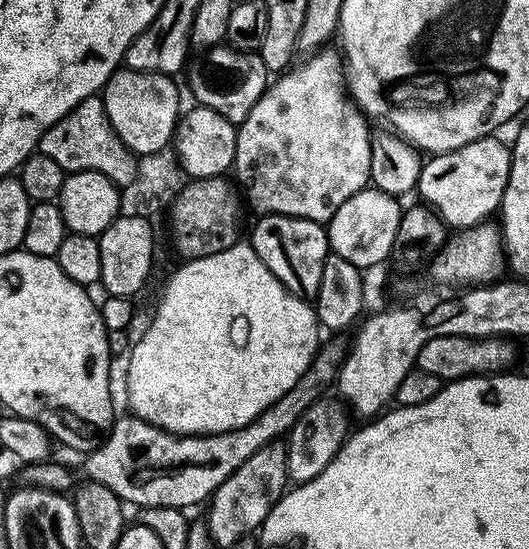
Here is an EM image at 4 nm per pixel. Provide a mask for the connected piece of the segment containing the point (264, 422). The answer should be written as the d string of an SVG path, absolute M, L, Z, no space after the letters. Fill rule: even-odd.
M317 350L316 356L320 359L320 363L309 365L308 368L312 370L312 375L308 375L308 379L304 379L304 383L298 380L294 389L290 389L282 397L278 397L278 401L274 401L274 405L267 407L253 423L247 423L236 431L224 431L221 435L182 436L150 425L144 419L117 418L112 430L107 432L104 442L94 452L94 458L96 458L94 479L108 486L125 504L137 503L137 508L140 509L145 507L189 509L188 507L202 502L203 499L204 502L211 500L213 493L222 485L222 481L229 479L241 465L250 461L250 457L254 457L254 453L258 453L258 449L287 436L292 426L298 421L298 417L302 413L306 413L308 406L325 394L320 389L320 383L324 383L324 379L335 380L337 378L340 366L336 364L336 355L341 355L340 351Z

